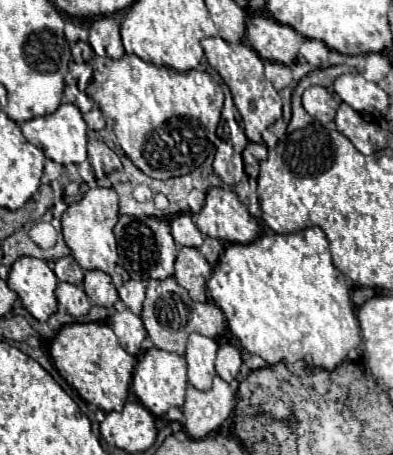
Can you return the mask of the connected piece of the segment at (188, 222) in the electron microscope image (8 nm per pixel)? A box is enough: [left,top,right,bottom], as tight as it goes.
[171,213,203,247]

